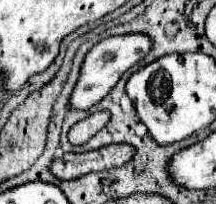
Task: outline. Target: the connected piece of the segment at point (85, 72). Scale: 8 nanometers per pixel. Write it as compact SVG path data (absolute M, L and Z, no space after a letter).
M130 33L130 35L118 35L118 37L108 37L94 45L90 53L84 59L80 79L74 87L74 93L70 97L70 107L72 109L90 109L98 101L102 101L110 89L118 83L124 71L128 71L132 65L136 65L140 59L144 59L146 53L150 53L150 47L154 47L154 41L142 33Z

